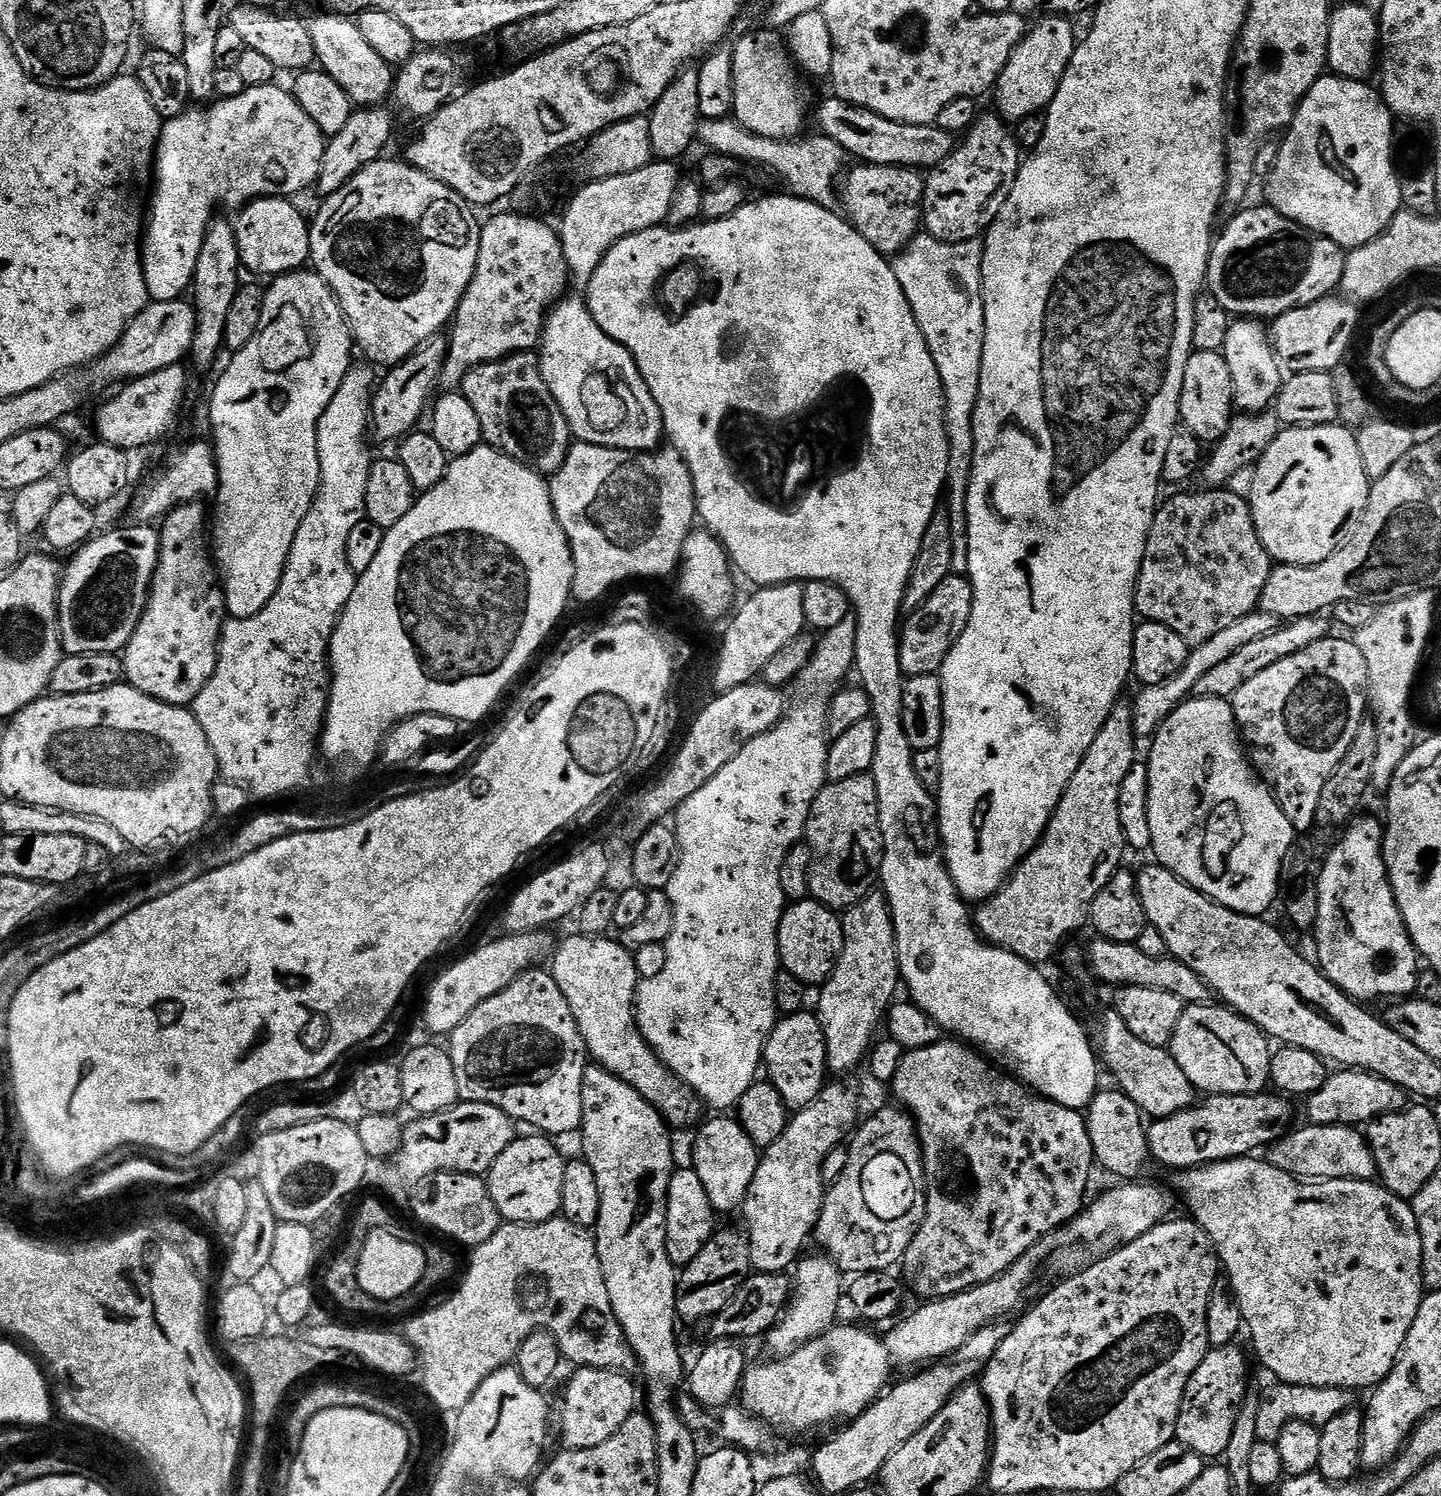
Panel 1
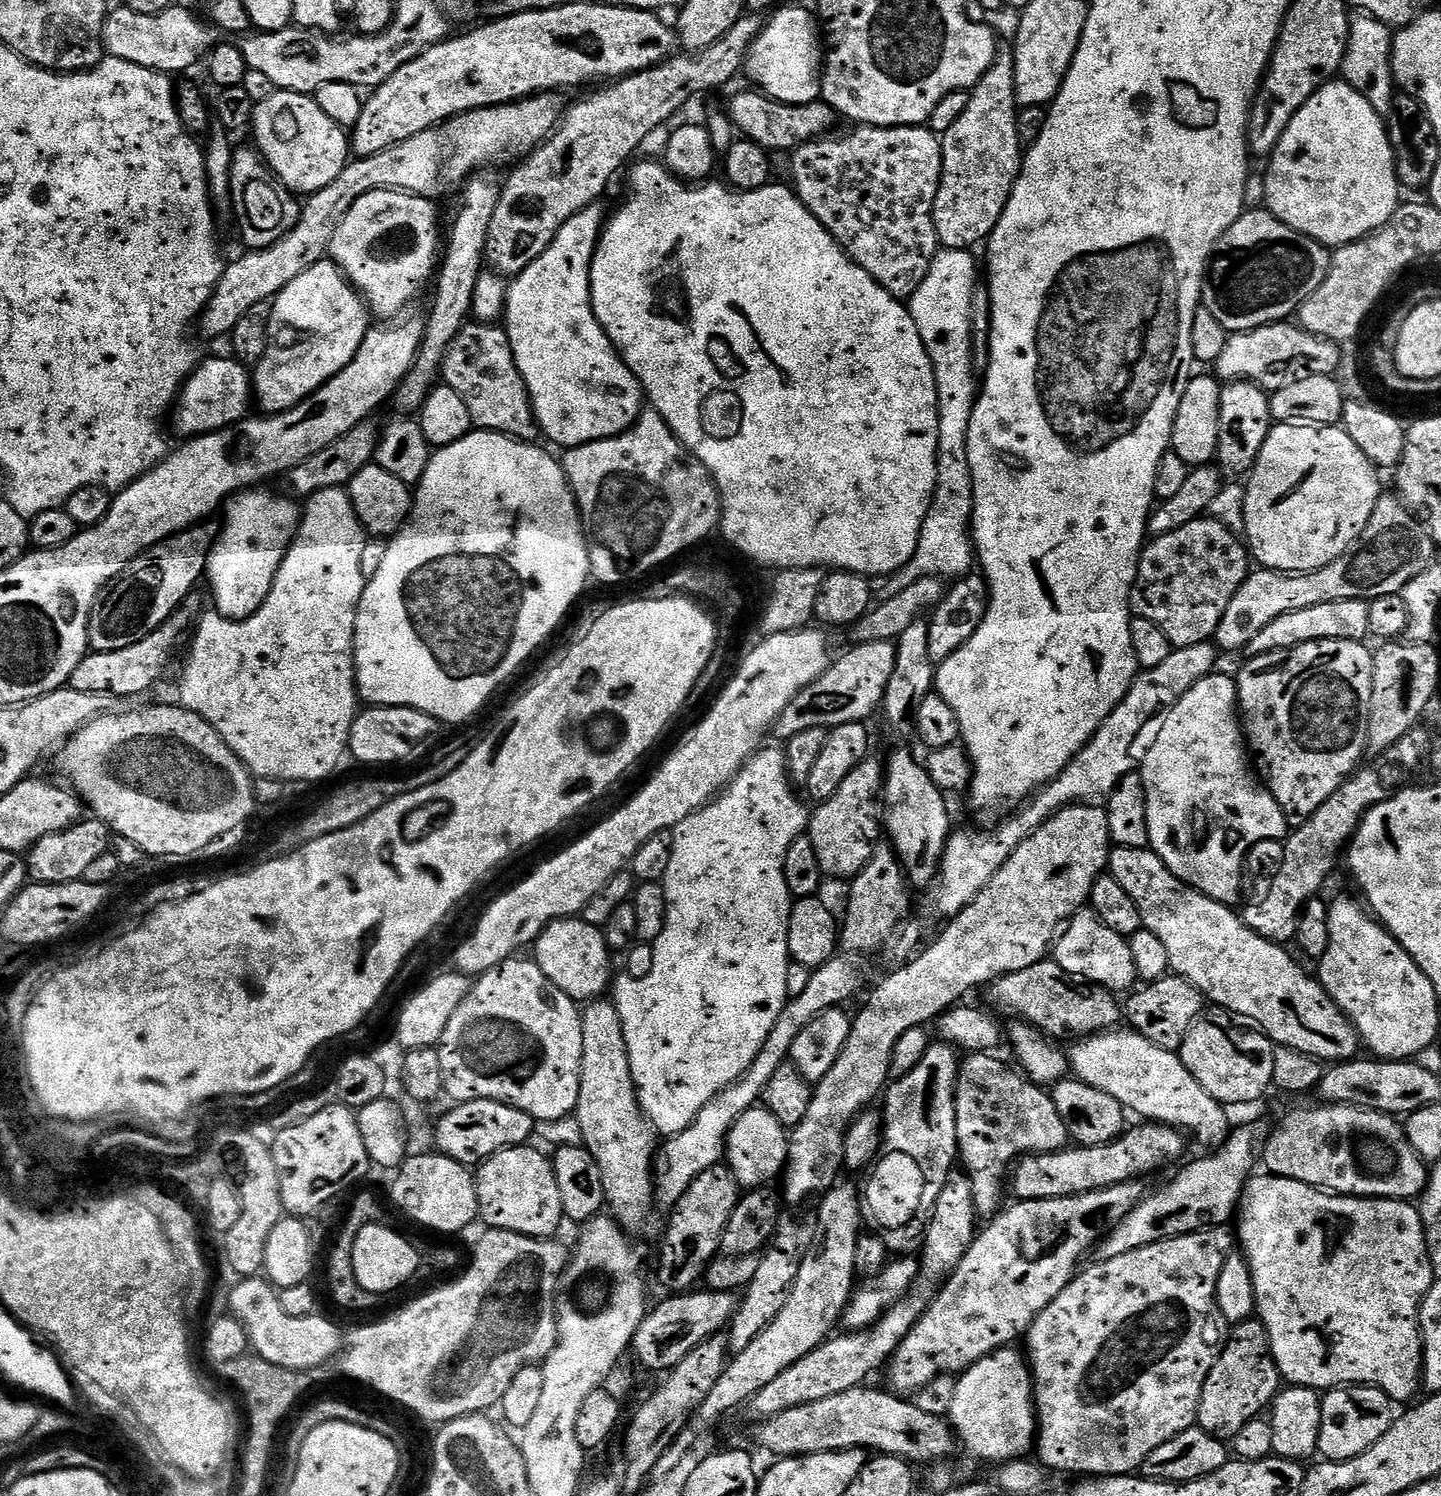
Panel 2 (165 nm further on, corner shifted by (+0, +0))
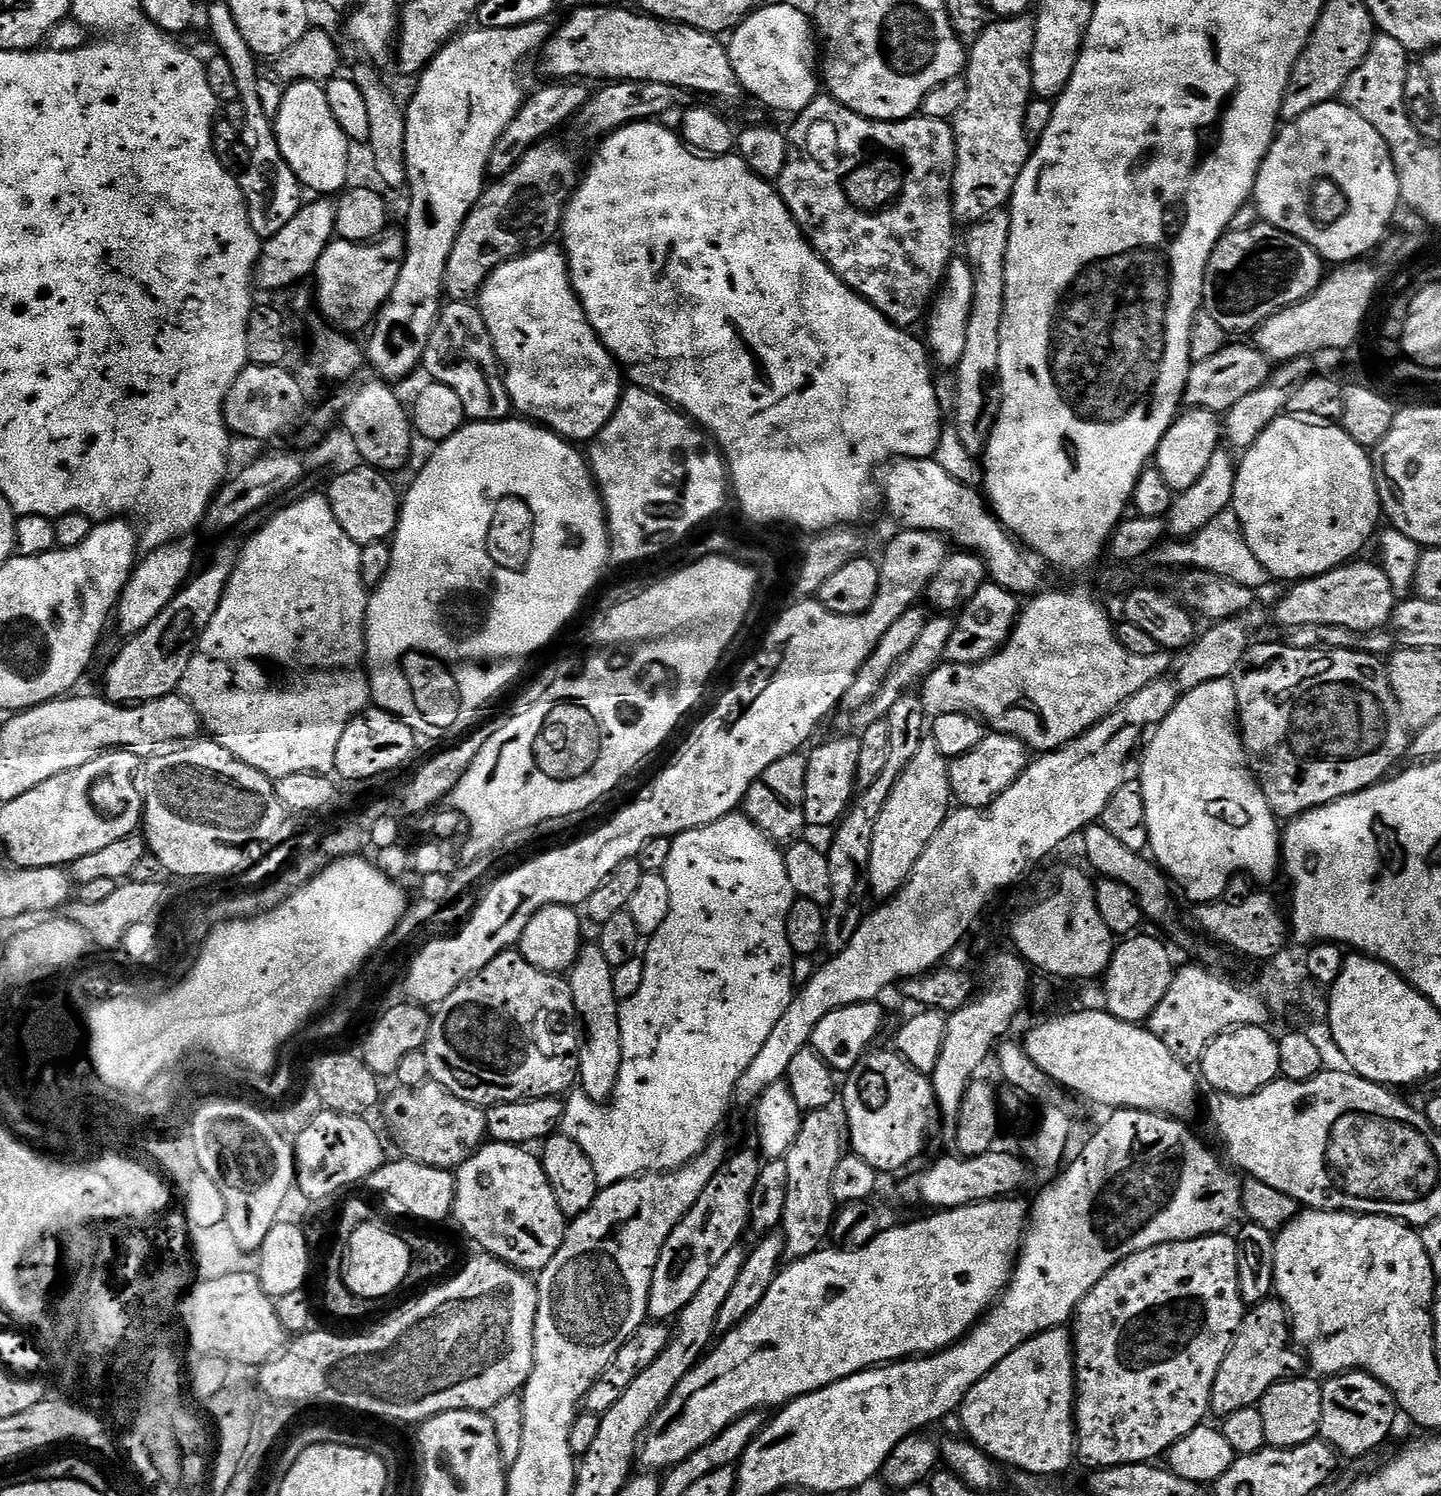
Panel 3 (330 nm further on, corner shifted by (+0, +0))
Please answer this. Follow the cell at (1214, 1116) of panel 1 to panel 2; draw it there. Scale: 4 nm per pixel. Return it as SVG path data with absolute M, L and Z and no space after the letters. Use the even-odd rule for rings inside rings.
M1151 1122L1137 1123L1137 1128L1129 1127L1117 1140L1111 1140L1108 1144L1098 1146L1069 1146L1061 1148L1059 1152L1043 1152L1034 1156L1025 1156L1011 1169L1010 1179L1006 1188L1013 1196L1013 1201L1022 1200L1053 1200L1054 1198L1066 1198L1067 1196L1081 1196L1087 1192L1097 1192L1110 1186L1130 1184L1139 1181L1139 1176L1148 1176L1151 1172L1159 1170L1163 1164L1176 1160L1184 1152L1185 1137L1174 1128L1168 1128L1164 1124Z

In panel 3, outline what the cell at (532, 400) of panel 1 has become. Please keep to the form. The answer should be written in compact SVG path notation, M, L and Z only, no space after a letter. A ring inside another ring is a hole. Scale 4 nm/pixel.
M468 300L445 303L436 319L434 330L426 342L422 361L433 381L450 386L458 394L469 421L507 420L513 411L512 399L506 390L504 369L492 345L486 322L479 307Z

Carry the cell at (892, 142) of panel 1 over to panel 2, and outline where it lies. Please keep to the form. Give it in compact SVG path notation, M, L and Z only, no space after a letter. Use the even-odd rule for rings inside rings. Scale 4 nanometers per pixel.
M759 90L752 92L736 92L728 100L726 111L732 119L737 133L743 139L752 140L758 146L768 149L769 153L791 153L801 148L809 140L818 140L825 135L838 121L838 114L823 99L815 100L809 104L787 104L778 102L774 98L764 95Z

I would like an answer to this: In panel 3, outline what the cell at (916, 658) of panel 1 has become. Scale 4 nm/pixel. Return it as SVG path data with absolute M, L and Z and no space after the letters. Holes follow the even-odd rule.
M985 582L974 598L970 598L970 602L959 609L960 617L955 617L950 640L946 642L945 657L953 664L977 664L987 656L992 656L1011 635L1021 607L1016 593Z

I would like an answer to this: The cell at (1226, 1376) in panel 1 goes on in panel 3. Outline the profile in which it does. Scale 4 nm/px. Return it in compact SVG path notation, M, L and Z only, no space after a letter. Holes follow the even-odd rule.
M1269 1298L1260 1304L1253 1304L1245 1311L1244 1321L1232 1339L1226 1358L1222 1358L1222 1366L1218 1366L1218 1378L1214 1378L1214 1390L1210 1394L1210 1412L1214 1417L1223 1418L1230 1414L1238 1414L1238 1410L1255 1408L1275 1384L1281 1380L1298 1380L1305 1375L1306 1360L1298 1351L1290 1331L1288 1311L1279 1299Z

